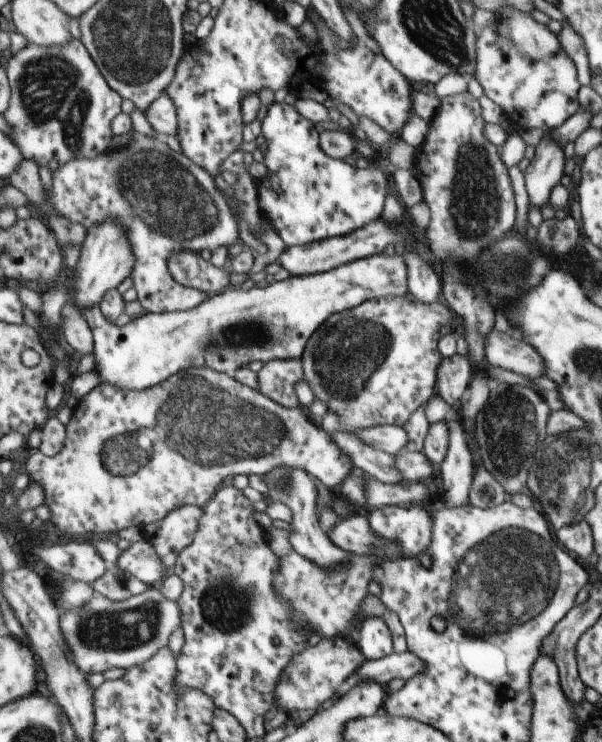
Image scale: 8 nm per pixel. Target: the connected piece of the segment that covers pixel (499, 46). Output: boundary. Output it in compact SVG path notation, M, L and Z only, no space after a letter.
M502 7L494 14L497 22L482 27L478 35L477 70L473 76L480 82L487 96L505 110L506 119L520 132L538 128L546 133L564 125L578 111L578 80L572 60L560 48L558 38L546 26L538 24L530 13Z

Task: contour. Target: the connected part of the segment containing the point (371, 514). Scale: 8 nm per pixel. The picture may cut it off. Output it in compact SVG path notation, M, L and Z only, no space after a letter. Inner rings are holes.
M421 505L377 507L367 509L366 515L372 532L376 532L384 542L398 542L402 556L408 559L425 552L433 542L433 516Z

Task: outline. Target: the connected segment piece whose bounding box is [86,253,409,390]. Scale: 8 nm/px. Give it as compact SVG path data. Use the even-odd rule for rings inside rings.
M382 254L363 258L354 262L349 262L348 265L338 266L337 269L329 270L328 272L322 272L322 274L311 275L298 275L291 276L285 281L276 281L272 284L260 285L250 290L243 290L241 287L231 287L224 291L222 294L211 296L204 304L194 308L194 310L176 311L168 313L146 313L143 316L134 319L130 324L126 326L118 326L114 322L110 322L110 318L106 318L105 311L102 308L102 304L86 310L86 318L94 330L96 338L95 358L97 361L96 368L99 373L101 383L110 382L111 385L116 386L120 390L148 390L164 384L168 378L172 378L175 374L181 373L184 370L190 370L190 368L196 367L210 367L214 370L230 374L230 376L236 376L236 372L241 368L247 367L251 362L260 361L263 363L269 363L274 360L288 360L288 358L301 358L304 354L304 348L308 344L310 335L328 320L329 316L334 313L344 312L344 310L350 310L354 307L360 306L363 302L379 299L388 296L400 296L408 291L408 261L403 257L403 254L395 254L394 256L385 256Z

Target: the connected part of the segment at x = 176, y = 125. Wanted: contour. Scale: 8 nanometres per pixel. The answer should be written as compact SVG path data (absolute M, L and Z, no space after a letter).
M163 94L148 110L147 120L161 137L178 136L180 132L180 114L174 102L174 96Z

